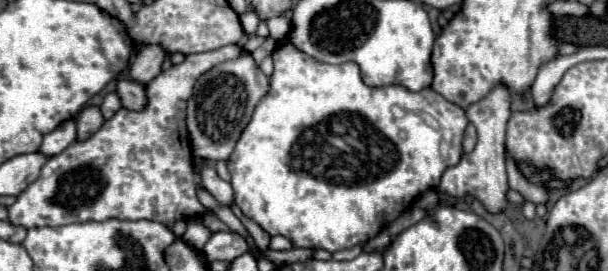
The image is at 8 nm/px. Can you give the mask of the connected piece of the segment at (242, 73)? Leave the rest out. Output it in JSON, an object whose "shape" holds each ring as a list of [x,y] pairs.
{"shape":[[[243,53],[233,61],[219,63],[203,73],[195,83],[187,105],[187,129],[193,155],[207,161],[227,161],[235,149],[235,143],[239,141],[239,135],[243,133],[243,127],[247,127],[251,121],[259,99],[267,95],[267,83],[269,79],[263,75],[249,53]]]}

